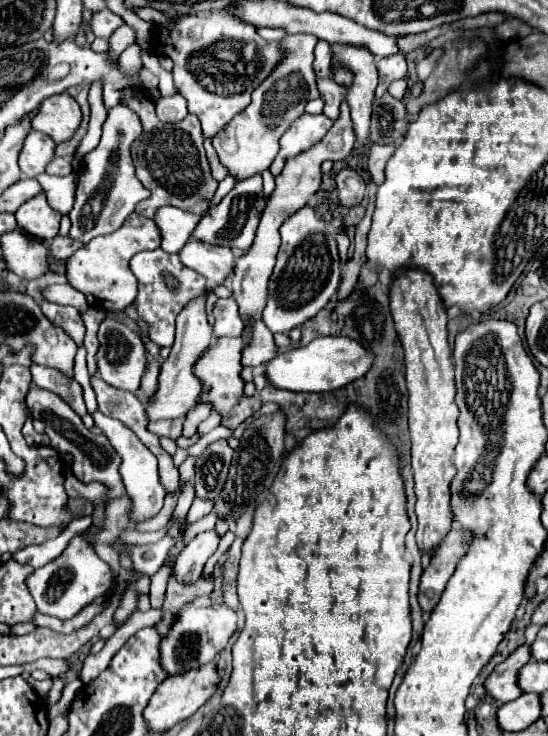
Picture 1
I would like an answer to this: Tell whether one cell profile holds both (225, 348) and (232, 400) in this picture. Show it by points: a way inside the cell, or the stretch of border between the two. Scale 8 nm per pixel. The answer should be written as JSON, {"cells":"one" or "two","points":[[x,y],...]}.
{"cells":"one","points":[[224,374]]}

